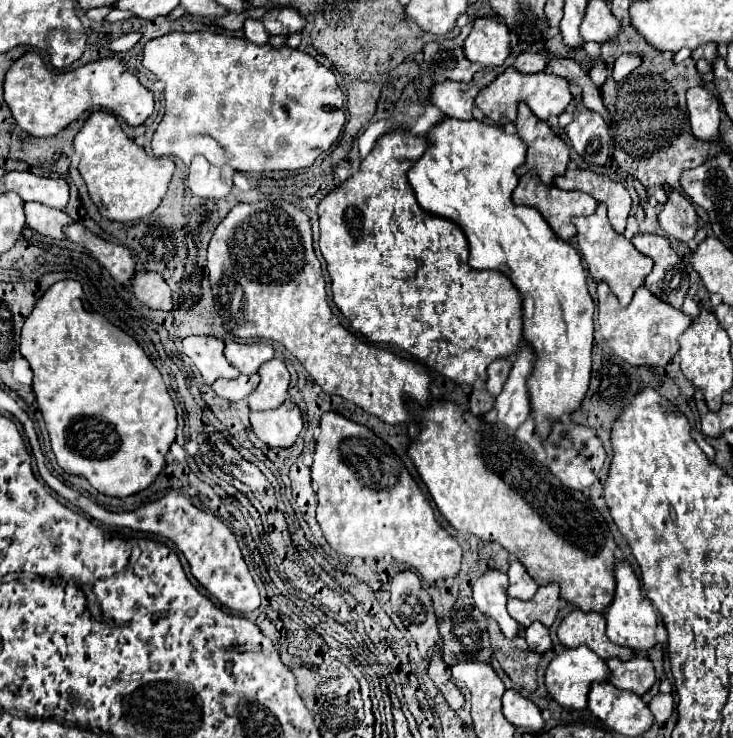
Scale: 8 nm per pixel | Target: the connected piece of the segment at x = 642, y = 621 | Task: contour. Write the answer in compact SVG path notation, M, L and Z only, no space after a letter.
M627 561L617 563L615 569L615 579L617 579L617 589L615 589L615 599L605 611L607 619L607 637L621 647L629 647L631 651L649 651L657 645L655 629L657 629L657 613L653 611L653 605L647 597L641 595L641 585L639 579L635 577L631 565Z

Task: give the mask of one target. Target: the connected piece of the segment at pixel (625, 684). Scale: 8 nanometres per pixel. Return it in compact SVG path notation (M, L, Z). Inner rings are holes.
M643 653L635 655L629 661L607 659L605 663L607 663L609 671L611 671L607 681L611 681L617 689L627 689L627 691L633 691L637 695L643 695L655 683L653 663Z

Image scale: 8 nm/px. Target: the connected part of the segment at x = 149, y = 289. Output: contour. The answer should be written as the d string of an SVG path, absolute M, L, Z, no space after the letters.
M137 273L133 277L133 295L149 309L171 311L171 289L159 273Z

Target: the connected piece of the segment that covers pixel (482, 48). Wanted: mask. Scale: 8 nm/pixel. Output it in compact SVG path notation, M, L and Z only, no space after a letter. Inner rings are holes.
M494 17L478 18L471 35L465 39L463 49L471 63L499 67L511 53L509 29Z

